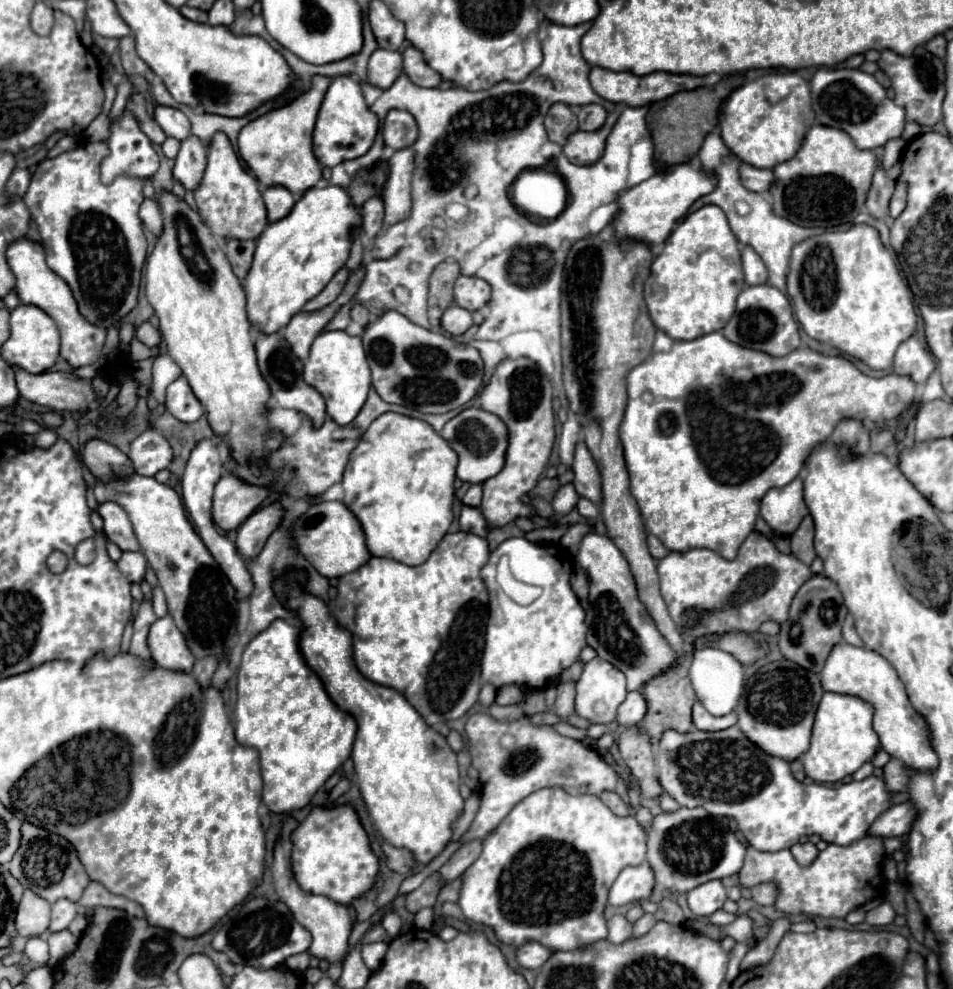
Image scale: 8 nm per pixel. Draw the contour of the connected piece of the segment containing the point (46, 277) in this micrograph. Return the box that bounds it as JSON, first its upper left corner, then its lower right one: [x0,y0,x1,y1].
[6,237,106,367]

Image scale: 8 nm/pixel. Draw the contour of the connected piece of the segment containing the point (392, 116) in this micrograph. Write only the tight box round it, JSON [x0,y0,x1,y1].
[382,109,418,151]

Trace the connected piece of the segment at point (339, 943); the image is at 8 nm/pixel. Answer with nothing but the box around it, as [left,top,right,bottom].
[272,819,352,963]

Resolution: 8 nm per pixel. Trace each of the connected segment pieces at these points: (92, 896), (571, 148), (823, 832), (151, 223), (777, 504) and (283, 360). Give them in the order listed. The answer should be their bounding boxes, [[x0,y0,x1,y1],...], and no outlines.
[[78,881,144,919],[564,111,618,165],[656,725,892,851],[140,199,162,237],[760,477,808,535],[256,331,326,427]]

